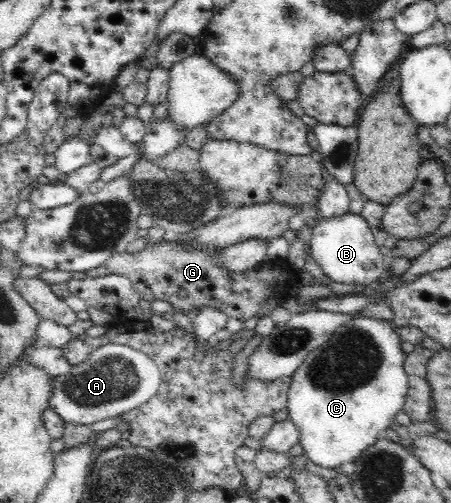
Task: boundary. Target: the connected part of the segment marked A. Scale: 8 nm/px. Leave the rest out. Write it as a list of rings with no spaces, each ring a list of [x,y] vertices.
[[[125,341],[108,342],[91,351],[90,356],[79,365],[73,366],[68,374],[53,377],[51,383],[49,407],[65,423],[92,425],[94,422],[100,422],[106,418],[121,416],[144,402],[148,402],[160,386],[160,371],[148,355],[132,349],[125,344]]]

